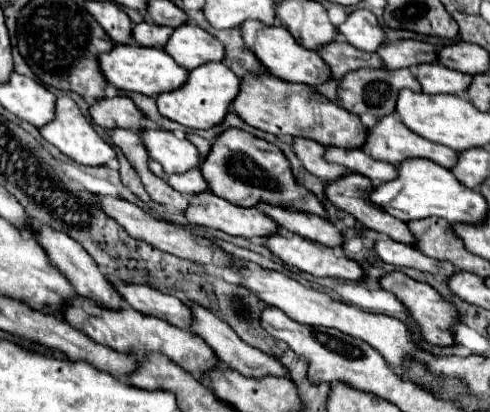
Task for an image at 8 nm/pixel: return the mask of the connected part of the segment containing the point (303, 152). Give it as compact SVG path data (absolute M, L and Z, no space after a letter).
M295 137L293 143L291 143L297 159L303 163L303 167L311 173L311 175L317 175L319 179L323 181L331 181L331 179L339 179L339 175L345 175L347 171L335 163L327 163L323 159L323 153L325 153L325 147L315 143L315 141L309 141L309 139L301 139L301 137Z

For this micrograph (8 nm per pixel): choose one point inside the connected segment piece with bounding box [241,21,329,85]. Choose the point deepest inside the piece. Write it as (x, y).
(281, 55)

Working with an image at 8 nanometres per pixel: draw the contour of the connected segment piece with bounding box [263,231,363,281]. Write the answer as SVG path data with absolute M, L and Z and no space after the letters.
M277 231L275 235L265 235L263 237L263 245L275 255L279 257L285 265L289 267L295 267L299 271L307 271L315 277L335 277L335 279L343 279L343 281L357 281L363 277L363 269L359 267L359 263L347 259L345 255L337 253L335 249L331 247L325 247L321 243L315 243L315 241L309 241L309 239L303 239L295 233L283 233L283 231Z

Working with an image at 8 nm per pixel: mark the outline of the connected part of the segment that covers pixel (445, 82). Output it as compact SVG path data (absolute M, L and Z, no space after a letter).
M421 63L417 69L413 69L415 79L421 83L423 93L463 93L469 83L471 75L441 67L439 63Z

